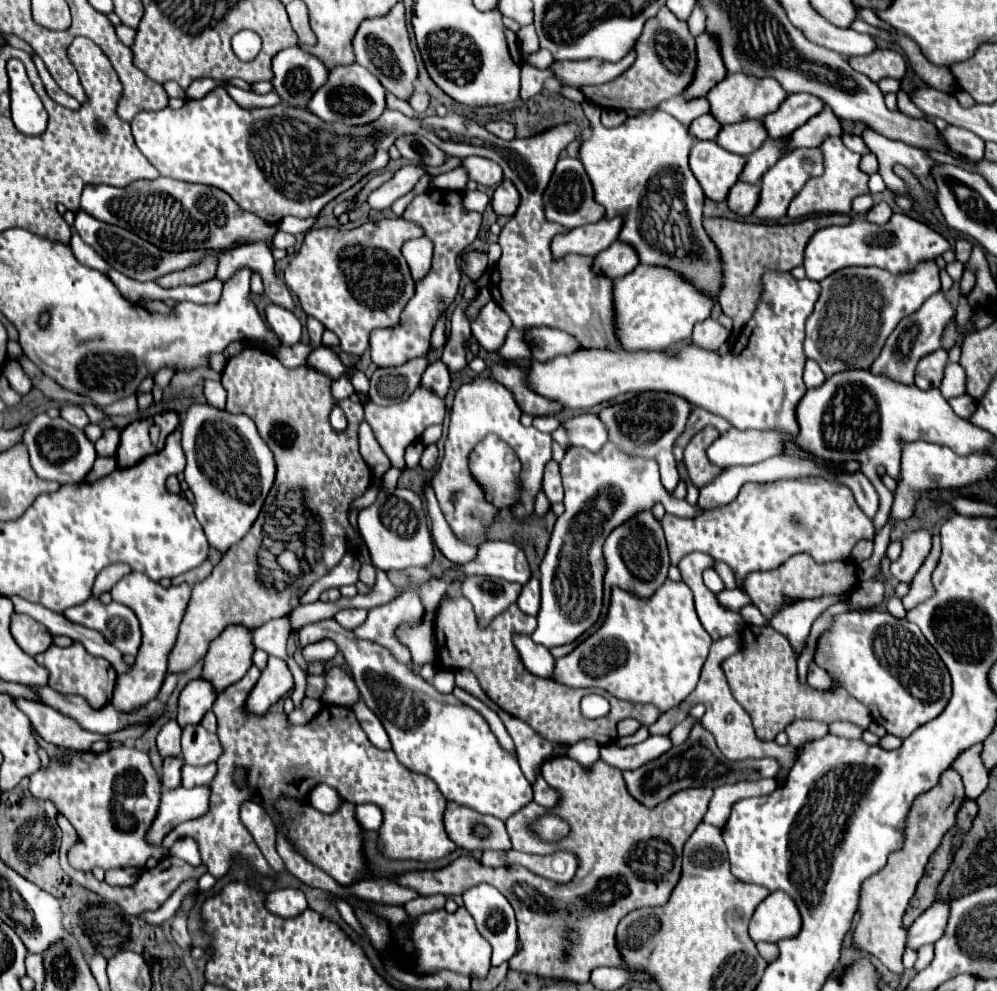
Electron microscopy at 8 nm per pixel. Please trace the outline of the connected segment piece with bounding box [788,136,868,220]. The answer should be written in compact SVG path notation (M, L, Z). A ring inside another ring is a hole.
M836 136L826 138L820 144L822 158L824 158L824 174L818 178L810 178L810 182L804 184L804 188L796 194L796 198L788 206L788 218L798 220L812 214L850 214L852 198L860 194L868 194L868 176L860 172L858 162L860 154L850 152L846 146L842 146L842 140Z

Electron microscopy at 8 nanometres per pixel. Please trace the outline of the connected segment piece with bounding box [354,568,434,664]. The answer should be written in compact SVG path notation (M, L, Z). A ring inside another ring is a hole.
M406 568L406 570L390 570L388 572L388 578L390 582L400 590L400 594L390 600L388 604L382 604L382 606L376 606L374 610L368 610L368 618L364 624L360 624L354 634L358 638L364 638L364 640L372 640L372 642L378 642L380 646L384 646L386 650L392 652L392 656L402 662L402 664L410 664L412 656L410 656L410 650L408 646L404 646L398 636L396 636L396 630L402 626L402 624L408 624L408 626L416 626L422 622L422 616L424 616L424 604L422 604L422 598L420 598L420 590L418 586L430 582L434 578L434 574L428 570L428 568Z

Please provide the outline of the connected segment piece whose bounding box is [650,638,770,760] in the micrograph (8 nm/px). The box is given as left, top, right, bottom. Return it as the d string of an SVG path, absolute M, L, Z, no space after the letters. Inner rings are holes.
M724 638L724 640L716 640L712 642L710 646L710 654L708 654L708 660L702 668L702 676L700 676L700 682L698 686L694 688L694 692L690 694L684 702L680 702L672 712L666 712L662 714L652 726L650 726L650 734L660 734L660 736L666 736L676 724L680 724L690 708L694 704L698 704L699 700L706 706L706 714L702 716L702 724L706 724L706 730L710 730L716 738L716 744L720 748L720 752L728 758L728 760L740 760L740 756L746 756L746 746L770 746L770 742L764 742L756 736L754 728L748 726L748 720L750 716L746 714L746 710L734 700L734 696L730 694L730 686L728 686L728 680L726 680L726 674L722 670L722 662L736 654L738 652L738 638Z

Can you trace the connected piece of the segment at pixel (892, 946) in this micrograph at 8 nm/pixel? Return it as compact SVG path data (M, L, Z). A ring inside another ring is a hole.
M954 770L942 772L934 790L928 790L914 800L904 824L904 838L906 838L904 846L900 850L890 852L886 866L868 880L864 880L862 884L860 906L858 906L860 920L852 936L852 946L860 952L876 956L886 968L902 968L902 954L906 944L906 930L902 928L902 916L916 890L918 880L924 874L924 866L930 854L938 848L944 832L950 830L950 826L954 824L956 812L960 810L964 798L966 798L964 786L958 772Z

